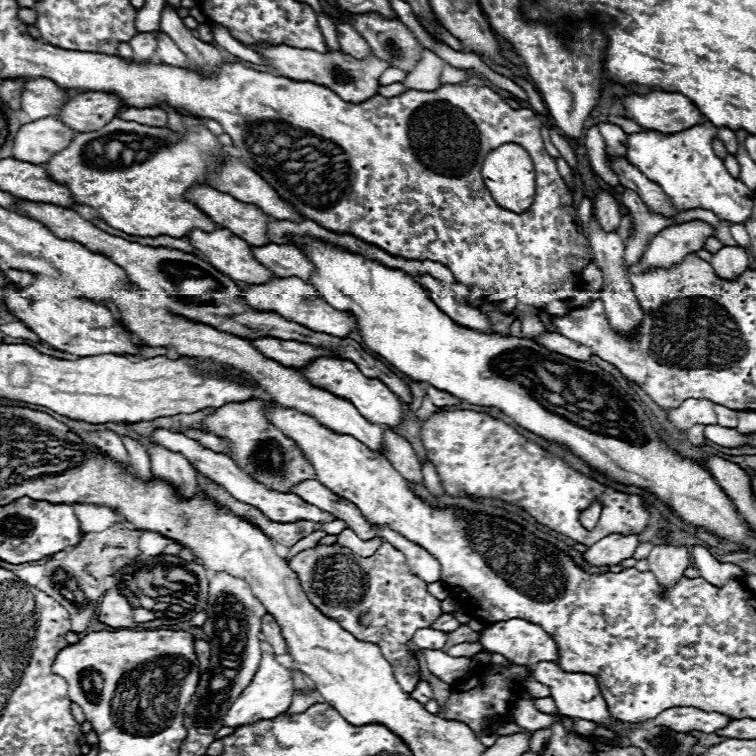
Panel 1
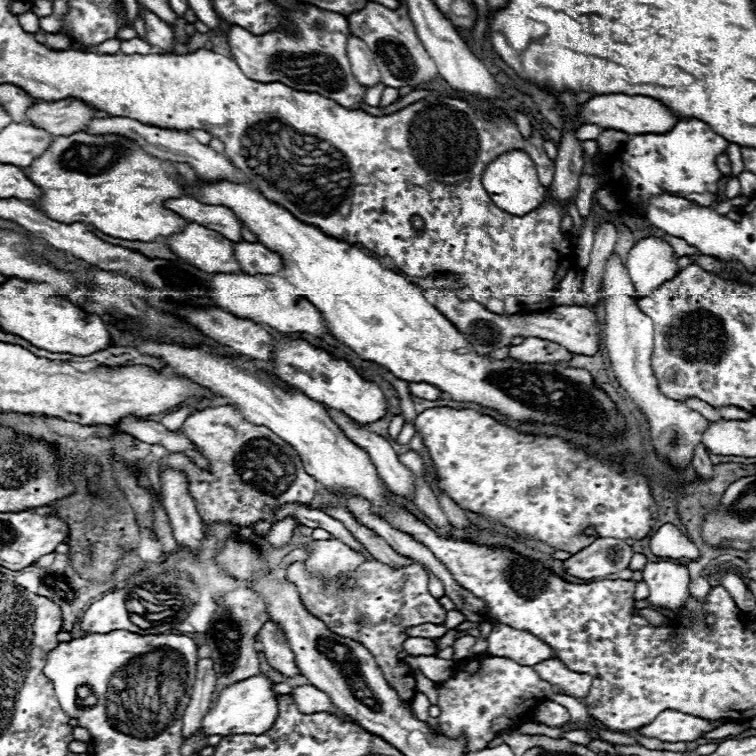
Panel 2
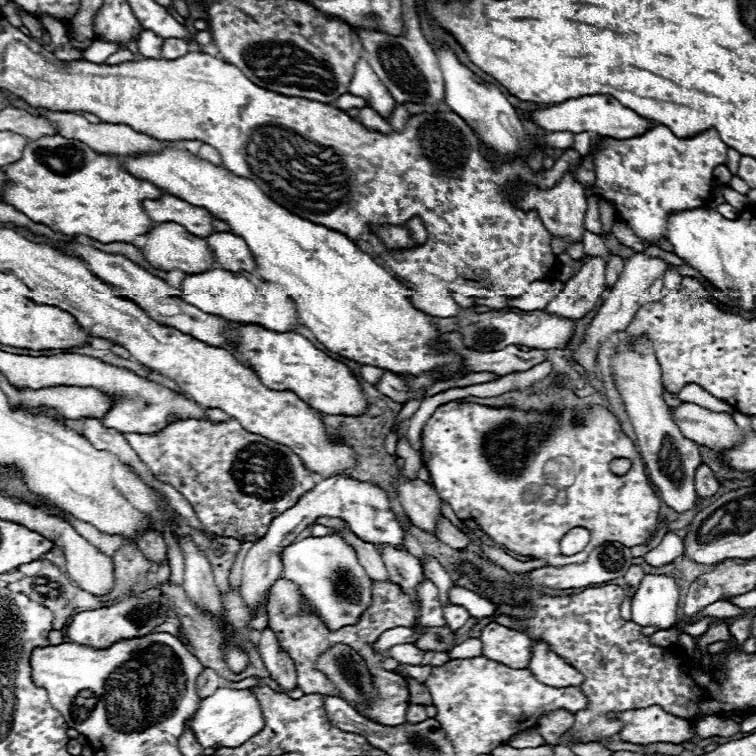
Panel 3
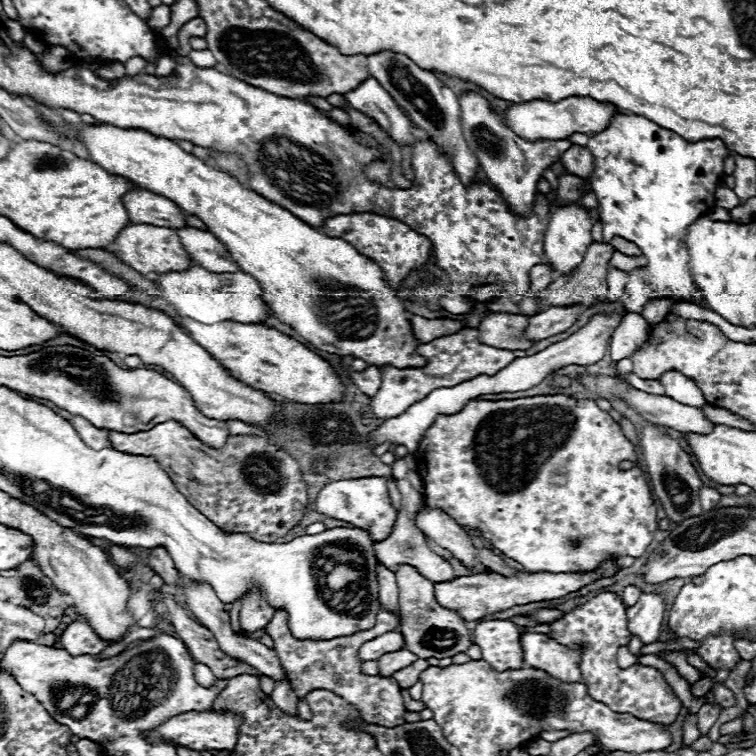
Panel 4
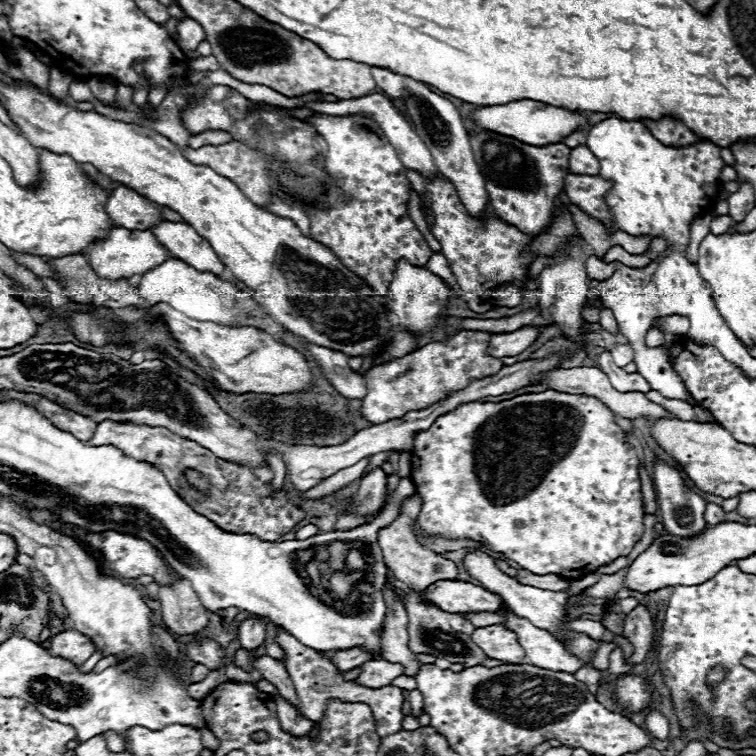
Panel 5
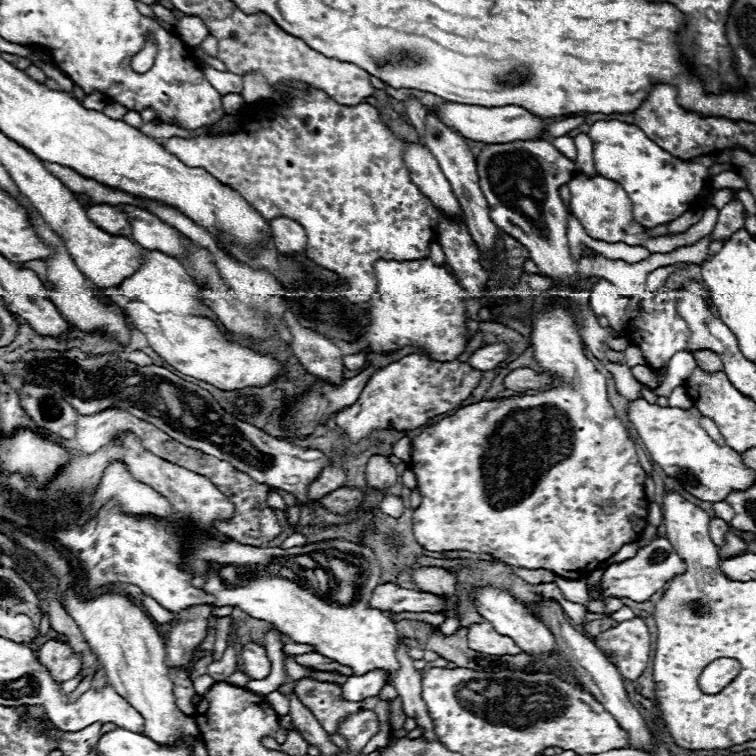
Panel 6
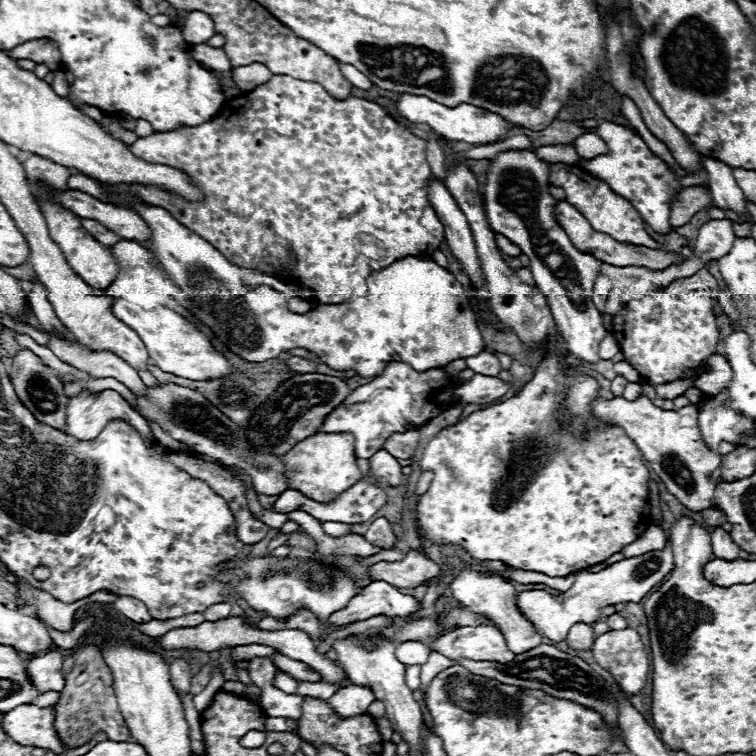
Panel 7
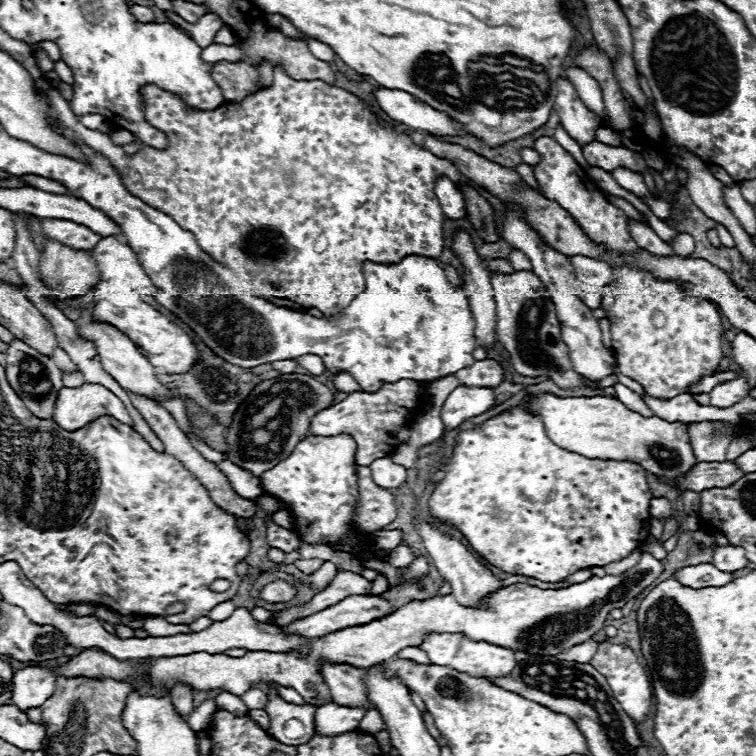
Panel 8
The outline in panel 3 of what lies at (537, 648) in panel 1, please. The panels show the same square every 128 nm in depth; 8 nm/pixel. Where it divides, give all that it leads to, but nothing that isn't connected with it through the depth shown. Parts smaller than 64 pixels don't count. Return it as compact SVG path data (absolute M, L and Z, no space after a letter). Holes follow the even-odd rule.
M490 622L480 632L482 640L482 656L500 662L510 668L526 668L530 660L532 640L518 630L510 630L502 624Z

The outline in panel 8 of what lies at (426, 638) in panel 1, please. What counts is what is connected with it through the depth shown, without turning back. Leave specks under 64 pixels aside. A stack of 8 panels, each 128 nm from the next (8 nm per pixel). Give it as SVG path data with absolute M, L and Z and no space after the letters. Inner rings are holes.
M330 702L316 708L314 730L316 734L324 734L324 736L344 734L348 730L356 730L364 714L366 714L364 708L346 708L346 706L338 706Z

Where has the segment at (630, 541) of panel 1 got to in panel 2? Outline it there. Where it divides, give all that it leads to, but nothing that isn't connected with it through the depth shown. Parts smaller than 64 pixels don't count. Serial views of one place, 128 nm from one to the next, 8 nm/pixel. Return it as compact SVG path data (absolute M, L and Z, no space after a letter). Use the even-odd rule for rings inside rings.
M598 538L582 552L564 560L564 570L578 580L598 580L628 568L632 556L634 550L624 540Z

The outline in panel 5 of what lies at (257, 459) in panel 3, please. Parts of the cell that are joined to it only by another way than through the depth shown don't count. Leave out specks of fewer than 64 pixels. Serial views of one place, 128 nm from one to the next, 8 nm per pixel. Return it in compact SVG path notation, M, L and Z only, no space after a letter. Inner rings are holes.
M104 420L98 422L94 436L86 442L88 446L116 446L124 454L140 460L140 462L154 462L164 470L164 476L168 478L168 484L192 510L198 514L204 514L208 520L212 520L216 526L220 526L224 532L234 532L234 534L252 534L260 540L274 542L280 536L288 534L302 518L304 512L286 500L284 490L272 496L272 478L274 472L270 468L242 468L234 462L226 462L216 458L210 450L198 446L196 442L184 440L176 434L172 434L166 428L158 426L140 426L132 422L112 422ZM184 470L198 470L210 480L210 496L198 494L192 490L186 480L184 480Z

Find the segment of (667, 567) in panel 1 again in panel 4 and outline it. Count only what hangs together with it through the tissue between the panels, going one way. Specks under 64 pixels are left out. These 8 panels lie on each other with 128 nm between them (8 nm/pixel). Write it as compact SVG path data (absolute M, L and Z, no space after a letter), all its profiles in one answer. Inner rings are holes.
M642 594L640 600L626 610L628 630L632 636L638 636L642 644L652 644L660 636L664 622L664 598L658 594Z

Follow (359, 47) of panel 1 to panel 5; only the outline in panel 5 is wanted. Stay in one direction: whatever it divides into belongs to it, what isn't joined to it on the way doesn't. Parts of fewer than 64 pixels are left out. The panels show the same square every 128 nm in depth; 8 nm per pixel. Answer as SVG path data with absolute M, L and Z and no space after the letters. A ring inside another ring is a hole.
M368 94L368 96L362 96L362 98L356 98L356 100L342 100L342 102L326 102L326 101L314 101L306 102L302 108L312 108L318 113L334 114L334 116L344 116L344 114L356 114L356 112L362 112L366 114L368 118L376 120L384 132L384 136L390 140L390 144L394 146L398 158L402 160L404 168L408 170L416 170L422 178L426 180L432 180L438 176L438 170L436 170L436 164L434 164L434 158L430 154L430 150L424 146L424 142L420 140L420 136L412 130L412 126L404 120L404 116L400 116L400 112L392 106L392 102L382 96L382 94Z

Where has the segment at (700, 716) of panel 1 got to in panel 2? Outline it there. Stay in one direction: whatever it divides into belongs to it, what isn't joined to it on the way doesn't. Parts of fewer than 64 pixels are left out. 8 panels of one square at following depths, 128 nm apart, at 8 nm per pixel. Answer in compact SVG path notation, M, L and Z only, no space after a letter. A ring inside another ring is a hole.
M662 710L650 724L638 728L638 732L646 738L658 738L662 742L692 742L702 732L714 730L704 718L682 714L676 710Z

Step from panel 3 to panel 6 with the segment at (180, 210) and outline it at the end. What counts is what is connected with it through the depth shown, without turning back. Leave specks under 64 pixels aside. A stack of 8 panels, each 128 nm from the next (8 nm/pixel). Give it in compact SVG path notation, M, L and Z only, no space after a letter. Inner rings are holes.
M92 206L86 210L88 218L98 226L104 228L104 232L112 234L112 236L130 236L130 224L126 220L126 214L120 212L116 206Z

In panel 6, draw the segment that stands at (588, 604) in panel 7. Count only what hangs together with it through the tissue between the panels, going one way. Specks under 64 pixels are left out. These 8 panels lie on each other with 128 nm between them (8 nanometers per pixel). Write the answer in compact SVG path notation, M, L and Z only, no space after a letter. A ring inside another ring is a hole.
M656 538L652 544L640 548L634 558L608 566L600 578L600 594L604 598L630 598L634 602L644 602L654 592L664 588L664 584L668 580L672 580L676 574L684 574L684 572L686 572L686 564L682 562L682 558L678 558L678 554L670 546L670 542L666 538ZM658 554L670 570L658 570Z

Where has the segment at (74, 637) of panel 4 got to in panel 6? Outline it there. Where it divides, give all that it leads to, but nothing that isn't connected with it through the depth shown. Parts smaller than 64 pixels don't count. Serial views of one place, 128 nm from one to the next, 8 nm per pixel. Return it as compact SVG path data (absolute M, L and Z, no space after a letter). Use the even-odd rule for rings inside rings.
M48 640L38 650L36 658L42 666L48 666L48 672L52 678L56 678L56 682L66 682L80 670L80 656L76 656L68 644L62 644L58 640Z

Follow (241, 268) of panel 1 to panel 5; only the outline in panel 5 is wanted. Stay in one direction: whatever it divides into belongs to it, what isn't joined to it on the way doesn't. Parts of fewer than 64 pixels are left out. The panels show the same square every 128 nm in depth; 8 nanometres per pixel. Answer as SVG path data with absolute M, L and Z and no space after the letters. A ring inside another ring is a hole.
M112 228L106 234L106 238L92 242L88 246L88 250L82 254L88 258L96 276L106 278L106 280L122 280L122 278L130 278L134 274L144 274L170 258L170 252L164 246L160 246L160 242L154 238L152 232L126 230L126 228Z

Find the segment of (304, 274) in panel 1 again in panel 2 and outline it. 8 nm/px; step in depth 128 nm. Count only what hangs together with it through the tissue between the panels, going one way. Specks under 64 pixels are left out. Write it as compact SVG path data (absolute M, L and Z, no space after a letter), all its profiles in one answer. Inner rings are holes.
M234 242L232 244L234 258L244 266L244 272L254 274L276 274L282 268L282 260L276 252L264 248L262 244L252 242Z

